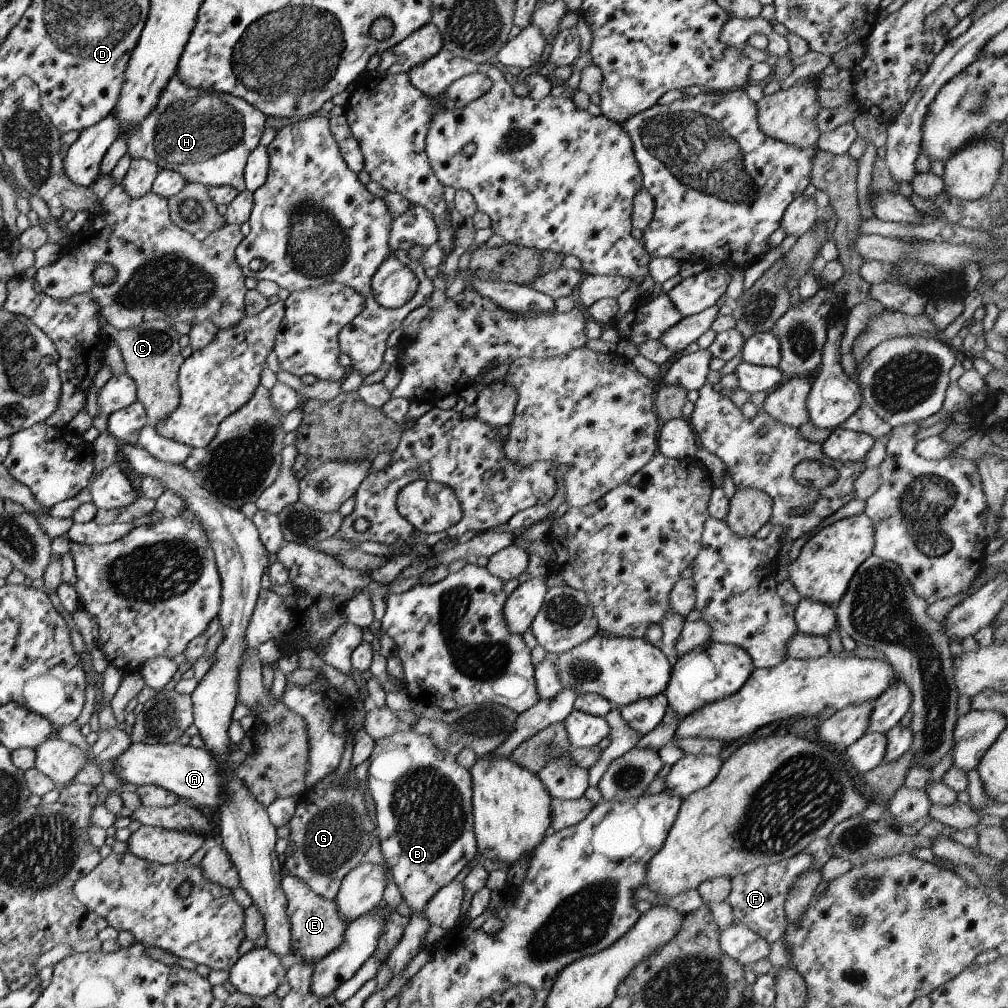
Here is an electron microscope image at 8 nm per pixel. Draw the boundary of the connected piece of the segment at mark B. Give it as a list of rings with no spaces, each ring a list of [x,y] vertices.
[[[400,728],[385,738],[374,740],[373,752],[369,754],[365,766],[361,769],[374,804],[376,836],[383,862],[399,889],[402,900],[413,911],[401,938],[383,961],[391,972],[391,978],[401,972],[425,945],[429,924],[423,918],[423,908],[427,900],[440,888],[453,881],[463,866],[469,865],[478,853],[472,825],[471,776],[468,770],[457,764],[455,758],[456,756],[435,748],[429,736],[415,734],[412,728]]]

